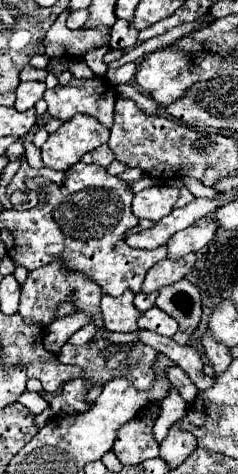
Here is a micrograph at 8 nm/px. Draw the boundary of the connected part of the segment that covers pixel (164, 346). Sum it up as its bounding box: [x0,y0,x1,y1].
[139,330,213,390]

